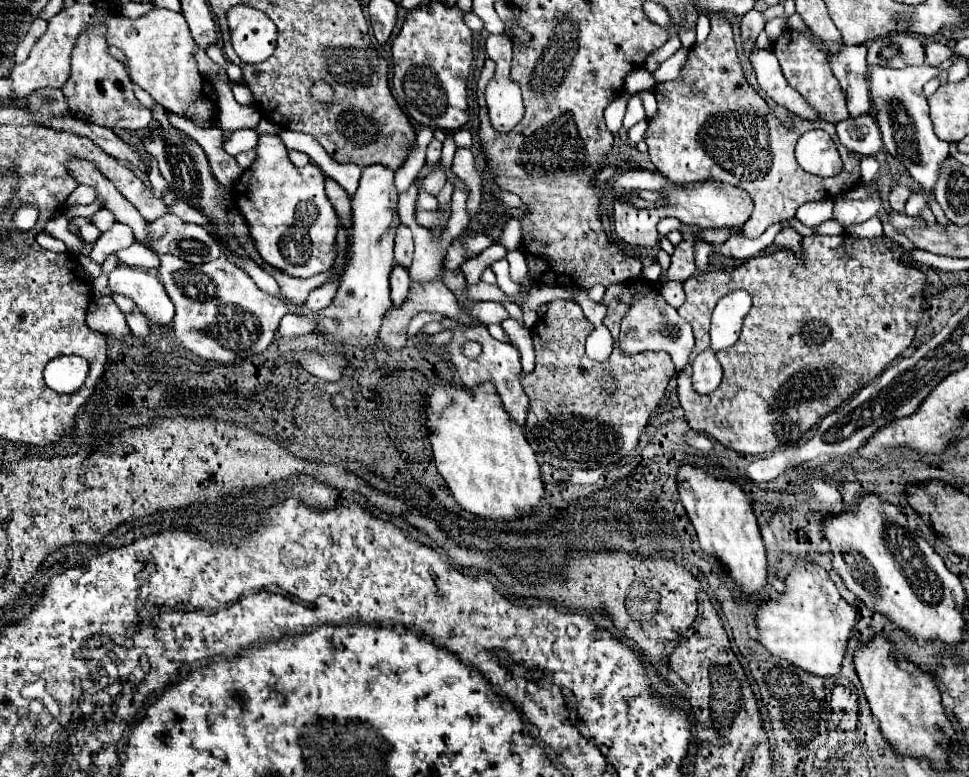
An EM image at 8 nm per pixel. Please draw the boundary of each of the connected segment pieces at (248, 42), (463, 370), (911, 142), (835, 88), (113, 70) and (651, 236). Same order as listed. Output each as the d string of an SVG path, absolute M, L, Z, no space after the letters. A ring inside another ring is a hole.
M233 6L227 14L231 44L243 62L257 64L267 60L275 50L277 30L273 20L261 10L249 6Z
M457 326L451 330L453 338L451 342L445 346L445 360L451 364L455 376L457 376L457 382L463 386L463 388L477 388L479 384L485 384L485 382L491 382L495 388L497 388L497 394L503 402L503 408L505 412L509 414L511 422L519 424L521 428L525 426L525 418L527 418L527 408L529 408L529 398L523 390L523 384L521 384L521 374L523 374L523 368L521 368L521 360L519 360L519 350L513 346L513 344L503 344L503 342L497 342L489 330L485 326L473 326L473 328L465 328L465 326ZM465 340L477 340L481 342L483 346L483 352L479 358L475 360L469 360L461 354L461 344Z
M871 66L869 70L869 94L877 110L877 124L883 132L885 150L901 160L909 174L921 184L921 190L913 192L905 204L907 216L919 216L925 208L929 208L929 198L935 196L935 184L939 178L939 168L949 156L949 142L939 140L933 134L933 126L929 120L929 106L927 98L923 96L923 84L931 78L941 74L939 68L923 66L909 66L909 68L885 68L885 66Z
M785 30L775 42L773 42L773 54L777 56L781 70L791 86L797 88L797 92L809 102L817 114L819 120L845 120L849 116L847 106L845 106L845 96L839 88L837 78L831 72L831 66L827 62L827 54L819 50L807 36L795 32L795 30Z
M95 26L81 34L81 38L75 44L73 58L71 58L71 76L61 88L65 94L65 100L69 104L69 112L75 118L81 118L85 122L95 122L105 128L119 128L119 130L143 130L151 124L153 114L147 108L141 108L139 100L135 98L133 84L129 80L129 74L125 72L125 66L111 58L107 52L105 42L105 28Z
M641 168L621 172L615 180L613 192L615 192L615 202L613 202L615 232L623 242L639 248L657 248L657 224L663 218L673 216L679 218L683 224L693 224L701 228L709 226L723 228L723 226L743 226L753 210L751 196L735 186L711 180L679 186L669 182L659 172L649 172Z

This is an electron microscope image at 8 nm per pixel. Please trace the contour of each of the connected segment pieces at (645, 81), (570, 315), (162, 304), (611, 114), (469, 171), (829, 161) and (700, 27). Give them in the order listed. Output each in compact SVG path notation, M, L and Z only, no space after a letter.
M637 68L627 74L623 82L623 92L625 94L635 94L639 90L651 90L653 88L653 78L645 68Z
M553 300L547 310L547 324L543 316L533 326L533 344L535 344L535 366L549 366L549 362L557 362L557 366L569 366L569 342L585 342L585 338L593 332L593 324L585 318L581 306L573 300Z
M119 264L109 272L109 288L111 292L131 298L151 324L167 326L175 316L173 302L163 284L149 270Z
M619 96L615 98L607 108L605 108L605 122L607 128L617 134L621 130L621 122L623 122L623 114L625 114L625 106L627 106L627 96Z
M457 148L455 160L453 160L453 172L457 178L461 178L469 186L471 192L467 198L467 212L469 212L469 218L477 218L483 204L483 196L485 196L485 182L481 178L481 172L475 166L475 158L471 150Z
M801 138L797 142L795 156L803 170L817 176L835 176L843 168L839 152L835 148L809 148L809 144L801 144Z
M701 13L696 24L696 43L702 43L706 40L710 32L710 20L706 13Z

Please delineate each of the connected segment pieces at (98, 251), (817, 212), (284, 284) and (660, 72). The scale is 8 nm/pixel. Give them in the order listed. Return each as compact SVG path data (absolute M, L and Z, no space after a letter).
M115 222L111 230L107 230L105 234L101 234L101 238L95 242L93 250L91 250L91 260L97 264L103 264L105 258L121 248L127 248L133 244L133 232L129 226Z
M831 199L808 202L798 208L795 217L804 225L814 227L833 219L833 206L834 203Z
M271 268L271 274L277 276L277 282L279 282L279 286L281 286L281 296L283 296L291 306L301 306L301 304L305 302L307 294L309 294L313 288L317 288L317 286L321 286L323 282L329 280L329 276L333 274L333 268L331 268L329 272L325 272L325 274L313 276L313 278L309 278L309 280L291 278L289 274L285 274L285 272L281 272L281 270L275 270L275 268Z
M685 48L677 50L671 58L667 58L667 60L653 72L655 82L671 82L671 80L681 78L681 68L685 66L685 60L687 60L687 50L685 50Z

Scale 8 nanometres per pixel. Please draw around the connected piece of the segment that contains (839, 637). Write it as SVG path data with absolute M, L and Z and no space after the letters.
M799 562L787 576L785 580L785 592L779 594L777 600L765 602L759 610L757 610L757 630L761 634L761 642L765 644L765 648L777 656L783 658L791 664L795 664L797 668L813 674L813 676L837 676L841 672L841 664L845 660L847 654L847 642L851 638L851 632L855 628L855 608L849 606L837 586L829 580L825 568L813 564L813 562Z

